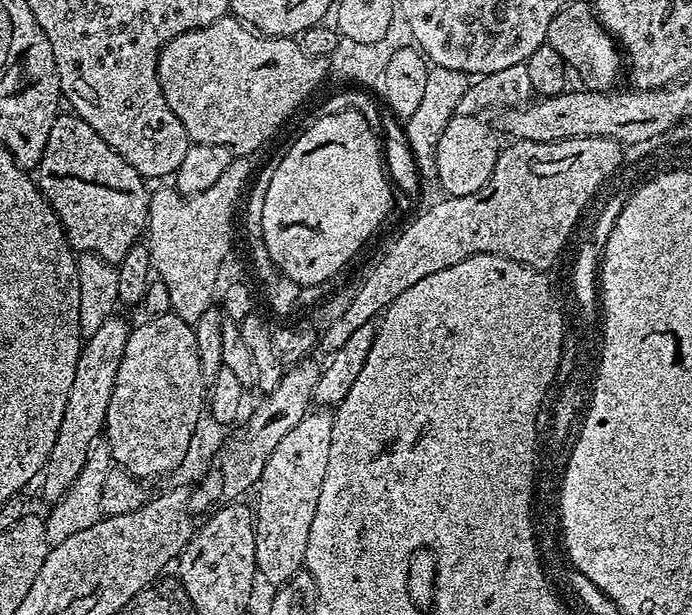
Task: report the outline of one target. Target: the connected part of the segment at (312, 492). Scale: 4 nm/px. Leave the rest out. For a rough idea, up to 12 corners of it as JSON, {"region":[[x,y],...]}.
{"region":[[309,410],[254,492],[257,573],[305,565],[333,413]]}

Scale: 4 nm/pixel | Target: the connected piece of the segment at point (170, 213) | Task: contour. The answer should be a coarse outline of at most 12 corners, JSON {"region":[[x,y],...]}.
{"region":[[233,158],[197,196],[151,193],[146,243],[171,312],[213,307],[254,175]]}

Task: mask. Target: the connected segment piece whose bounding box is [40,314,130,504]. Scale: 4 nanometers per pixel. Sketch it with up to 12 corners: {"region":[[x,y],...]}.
{"region":[[113,314],[80,345],[40,476],[53,504],[101,439],[130,324]]}

